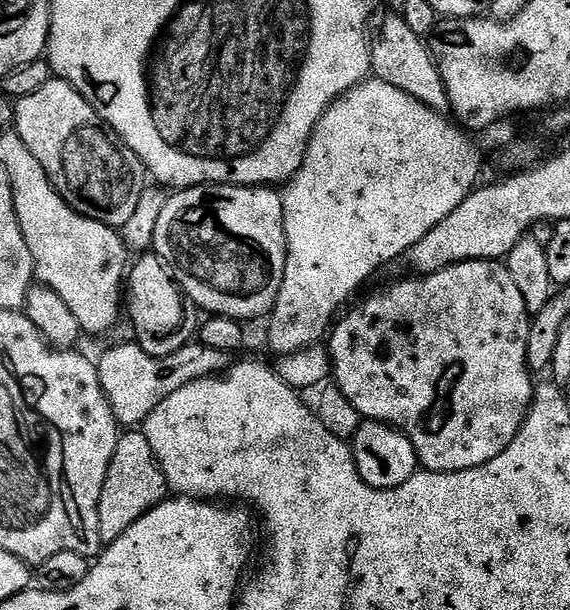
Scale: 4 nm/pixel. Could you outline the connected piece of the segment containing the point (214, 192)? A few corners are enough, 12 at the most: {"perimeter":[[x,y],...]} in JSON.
{"perimeter":[[177,190],[151,250],[204,313],[282,295],[281,192]]}

